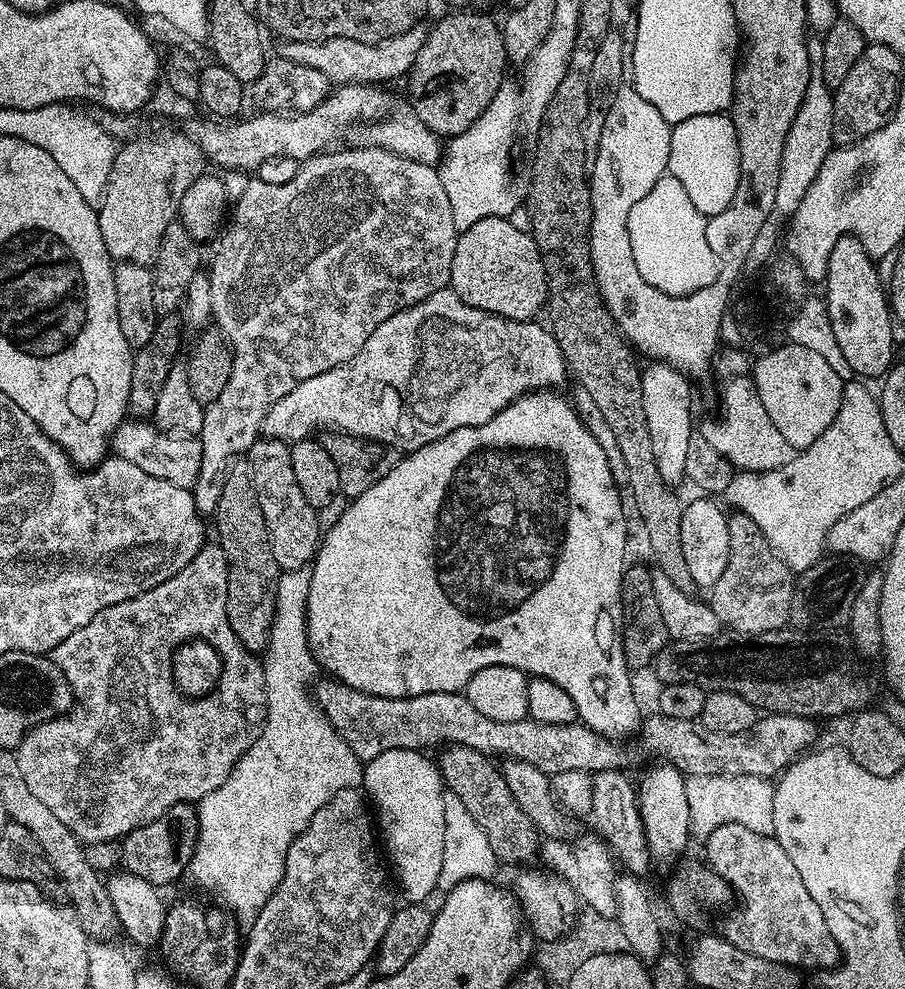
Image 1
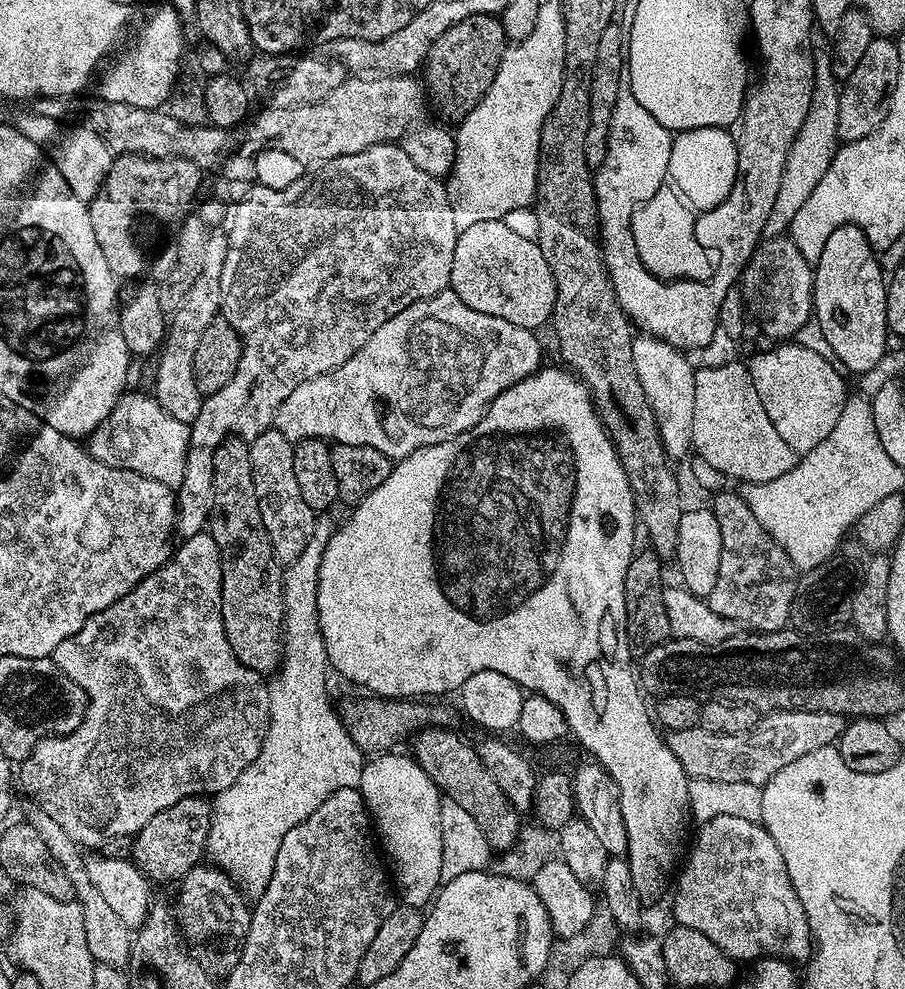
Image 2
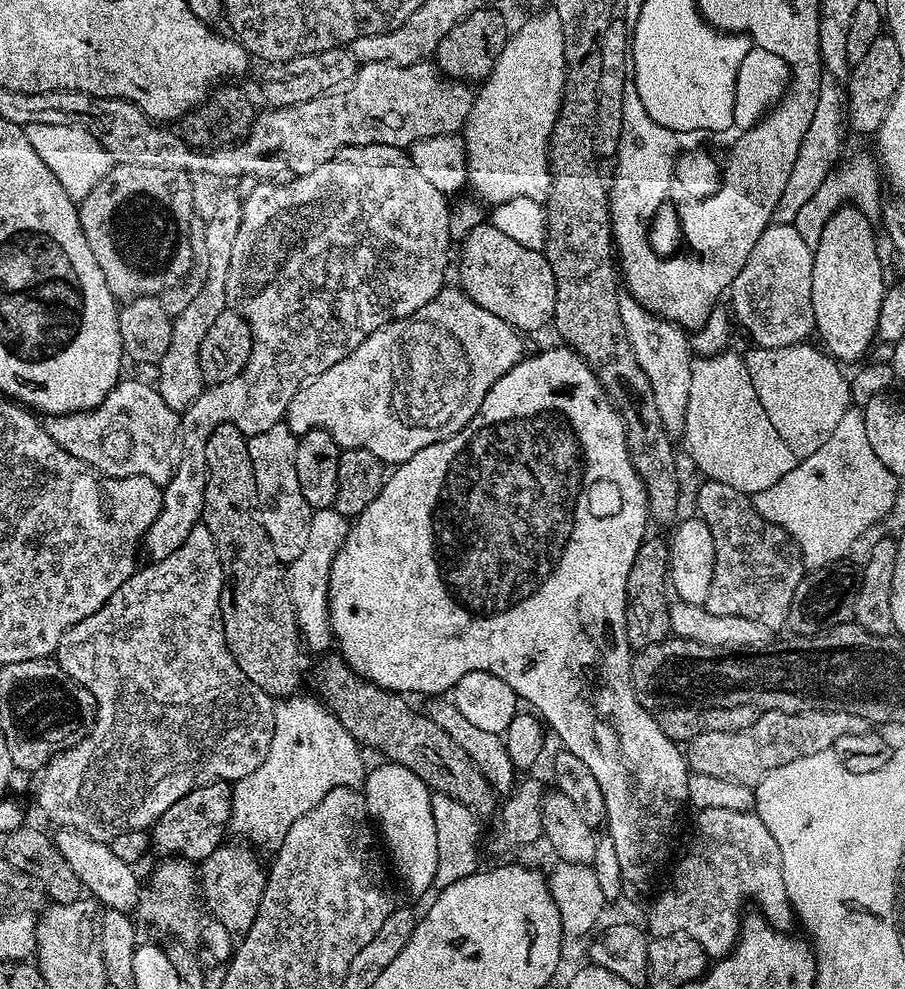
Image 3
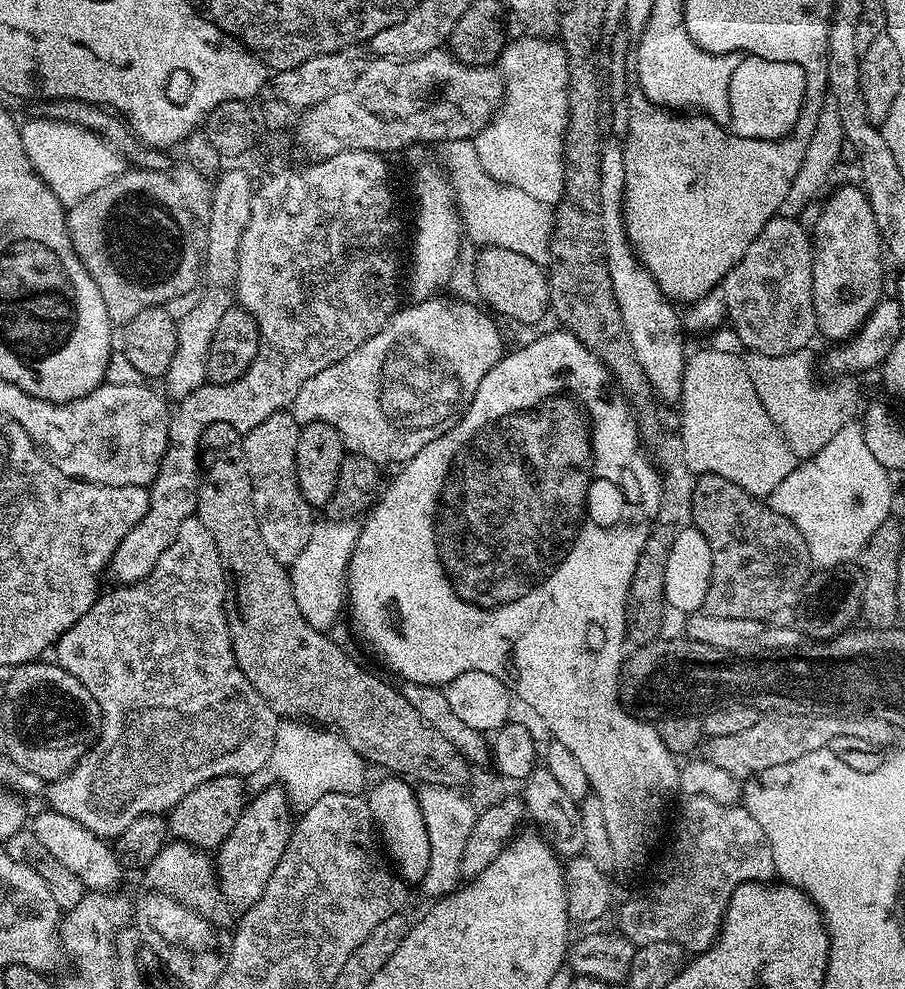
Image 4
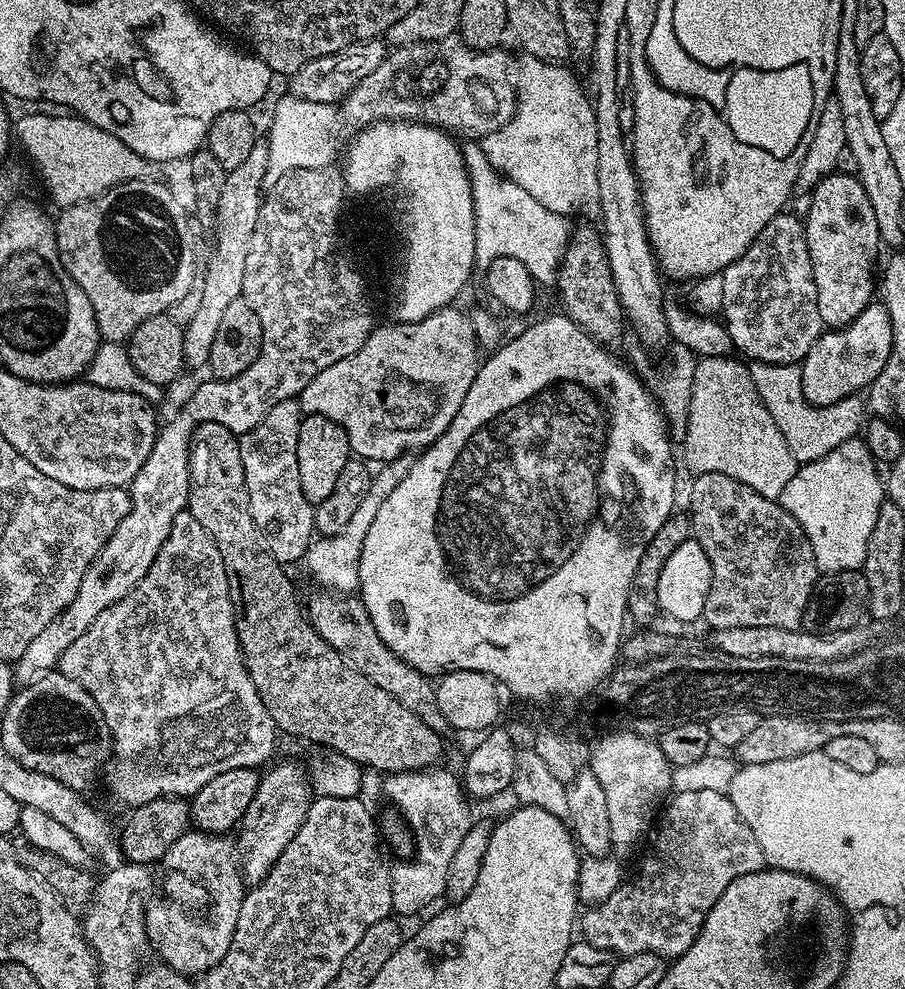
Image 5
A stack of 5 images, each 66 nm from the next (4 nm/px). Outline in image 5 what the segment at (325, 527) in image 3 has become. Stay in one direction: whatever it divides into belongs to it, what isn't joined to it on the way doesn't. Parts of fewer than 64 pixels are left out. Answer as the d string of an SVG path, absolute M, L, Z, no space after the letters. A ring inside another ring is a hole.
M401 458L387 461L383 465L381 472L375 473L370 490L366 498L362 498L362 506L358 506L358 514L350 518L348 528L333 536L320 536L313 539L312 545L308 547L307 554L304 555L303 567L308 567L308 572L321 584L336 594L352 594L357 591L360 585L360 559L362 558L362 542L366 542L366 533L370 531L370 526L374 523L374 514L378 514L378 506L386 502L390 490L402 482L408 473L409 461Z

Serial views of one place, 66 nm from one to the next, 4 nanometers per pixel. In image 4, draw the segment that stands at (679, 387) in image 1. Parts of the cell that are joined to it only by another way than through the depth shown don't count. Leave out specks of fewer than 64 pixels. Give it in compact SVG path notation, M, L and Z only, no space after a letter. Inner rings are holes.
M619 143L600 145L600 213L602 214L602 238L606 250L606 266L610 266L610 282L614 286L614 298L622 314L622 326L630 334L634 354L638 354L638 366L646 370L646 378L661 401L679 401L683 394L683 372L686 359L682 316L677 305L664 295L658 282L649 274L636 257L632 243L628 241L624 225L624 191L626 190L626 158Z

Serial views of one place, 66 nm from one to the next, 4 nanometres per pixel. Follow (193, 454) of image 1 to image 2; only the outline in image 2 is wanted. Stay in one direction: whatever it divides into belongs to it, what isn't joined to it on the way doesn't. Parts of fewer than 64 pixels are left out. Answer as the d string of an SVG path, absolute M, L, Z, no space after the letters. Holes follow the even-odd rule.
M125 391L107 420L87 437L86 451L106 466L137 472L146 478L154 478L154 482L162 482L170 489L179 489L188 465L189 425L178 422L178 418L162 410L155 395L143 396L132 391Z

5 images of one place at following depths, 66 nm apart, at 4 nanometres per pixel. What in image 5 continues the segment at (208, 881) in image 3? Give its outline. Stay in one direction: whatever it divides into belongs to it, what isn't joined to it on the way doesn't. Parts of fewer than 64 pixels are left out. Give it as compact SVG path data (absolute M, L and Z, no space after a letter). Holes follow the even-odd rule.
M275 764L267 769L268 773L265 771L261 775L258 790L254 790L254 798L250 798L250 806L246 806L246 814L240 819L240 837L234 840L239 853L240 874L248 886L261 884L266 874L270 874L274 862L282 858L282 850L286 850L294 834L302 830L302 822L306 822L306 814L314 799L305 769L303 772L296 764Z

